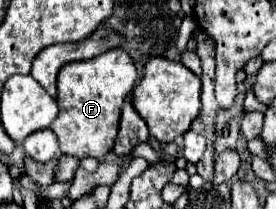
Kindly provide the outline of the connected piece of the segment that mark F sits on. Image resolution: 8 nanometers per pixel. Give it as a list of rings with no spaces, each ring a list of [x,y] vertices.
[[[111,49],[99,57],[87,61],[73,61],[61,67],[57,75],[57,103],[59,115],[51,123],[51,131],[59,139],[63,155],[77,159],[93,157],[103,159],[113,151],[119,131],[119,117],[125,95],[137,83],[137,69],[133,59],[123,49]]]

